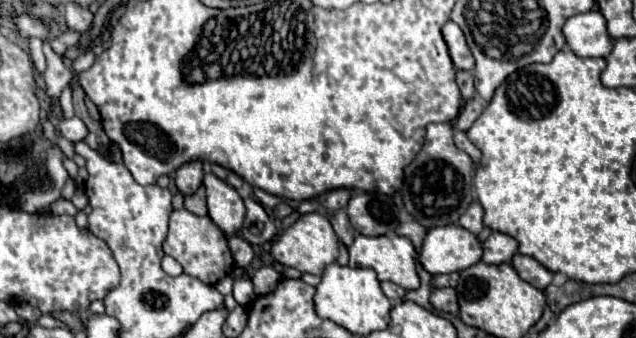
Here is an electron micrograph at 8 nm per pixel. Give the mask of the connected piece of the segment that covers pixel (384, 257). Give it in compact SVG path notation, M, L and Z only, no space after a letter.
M356 234L348 252L350 252L348 266L372 268L372 270L376 270L380 282L390 280L406 290L414 290L420 286L420 280L416 274L416 250L414 250L412 242L404 236L362 236L362 234Z

